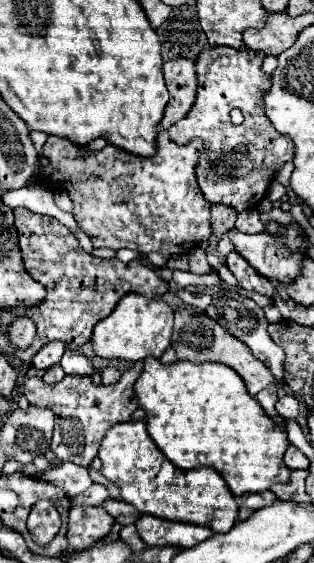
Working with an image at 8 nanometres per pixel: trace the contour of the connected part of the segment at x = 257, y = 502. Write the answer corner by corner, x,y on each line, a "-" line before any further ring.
271,490
263,492
263,494
245,494
239,498
239,520
245,520
251,512
269,506
269,504
277,504
279,498
277,494
273,494

